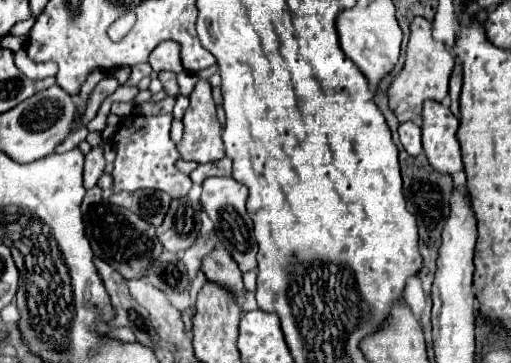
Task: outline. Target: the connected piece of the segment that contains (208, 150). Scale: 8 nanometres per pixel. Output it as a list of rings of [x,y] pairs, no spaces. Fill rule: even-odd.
[[[200,80],[194,86],[194,90],[190,94],[190,106],[184,112],[182,122],[184,122],[184,138],[178,144],[178,150],[184,160],[196,160],[196,162],[204,164],[204,162],[214,162],[214,160],[224,158],[224,142],[220,136],[222,126],[216,118],[216,104],[212,100],[212,90],[210,90],[208,80]]]

